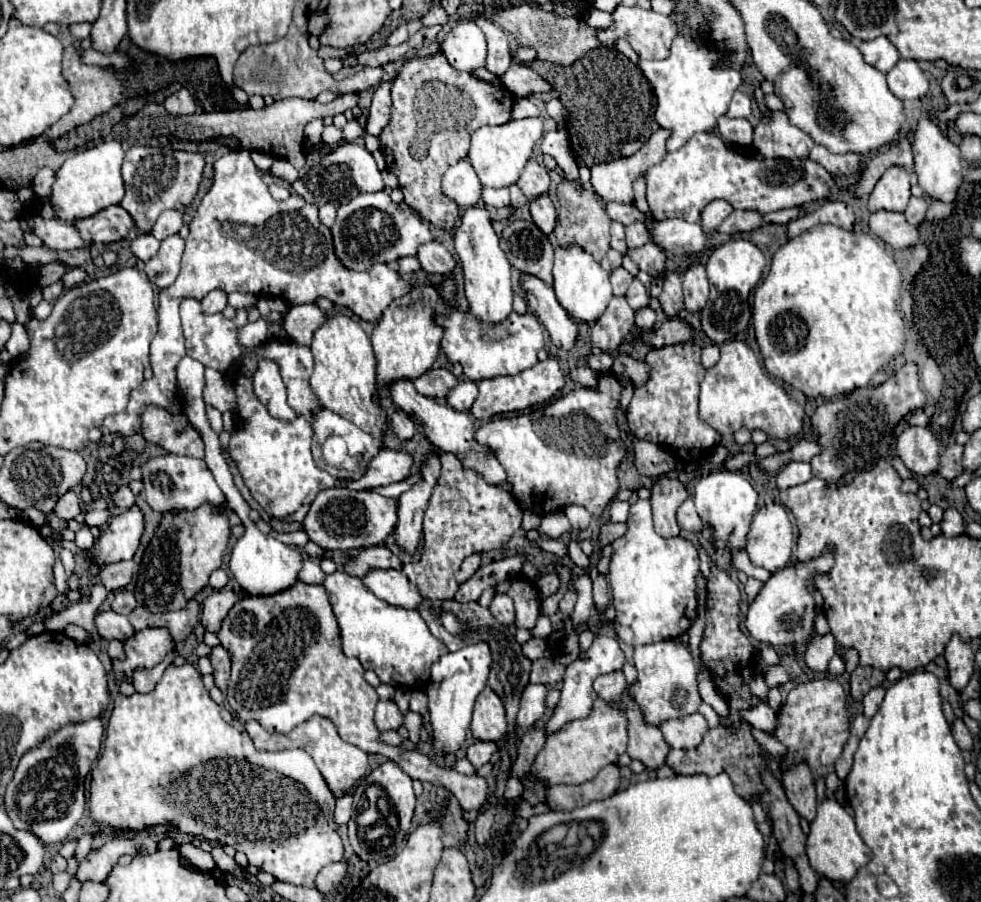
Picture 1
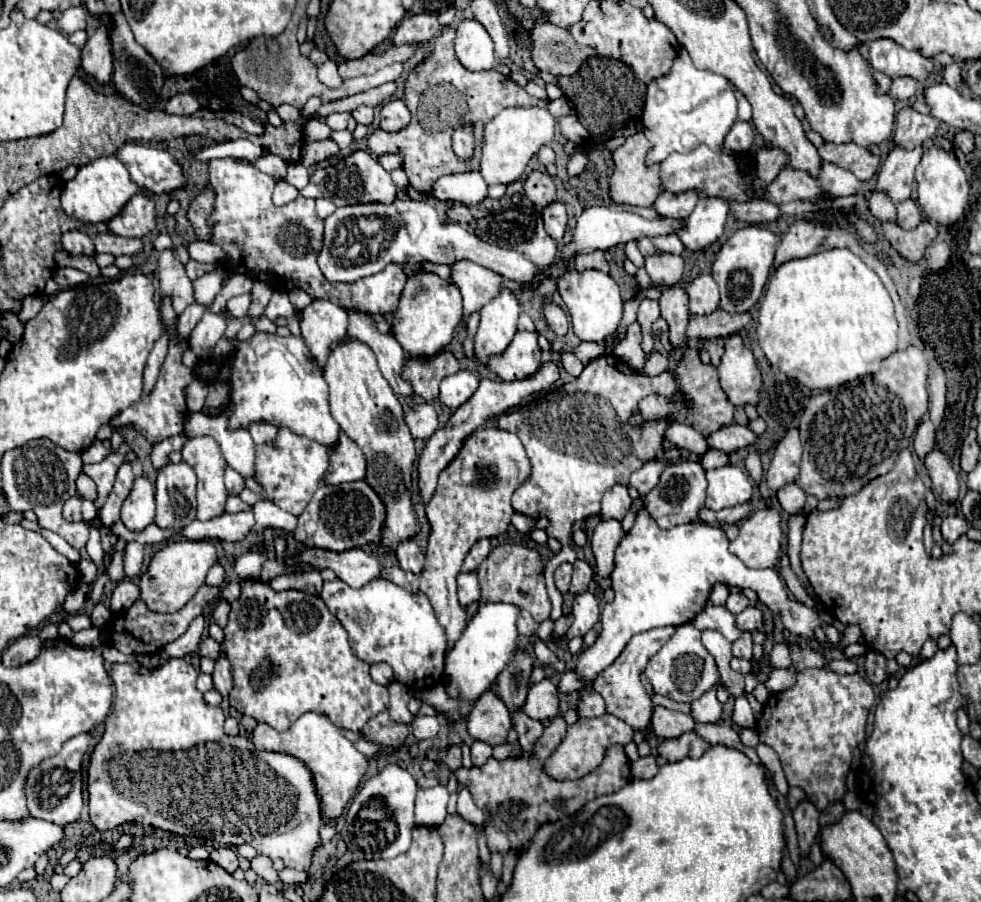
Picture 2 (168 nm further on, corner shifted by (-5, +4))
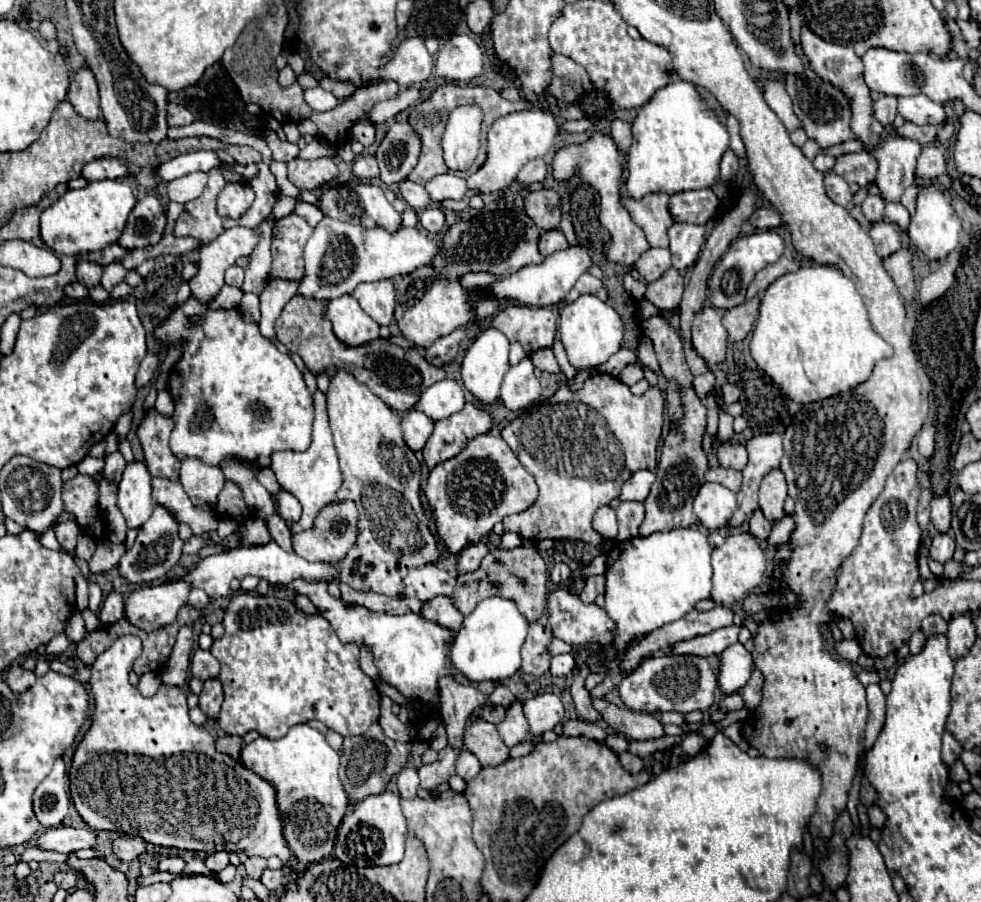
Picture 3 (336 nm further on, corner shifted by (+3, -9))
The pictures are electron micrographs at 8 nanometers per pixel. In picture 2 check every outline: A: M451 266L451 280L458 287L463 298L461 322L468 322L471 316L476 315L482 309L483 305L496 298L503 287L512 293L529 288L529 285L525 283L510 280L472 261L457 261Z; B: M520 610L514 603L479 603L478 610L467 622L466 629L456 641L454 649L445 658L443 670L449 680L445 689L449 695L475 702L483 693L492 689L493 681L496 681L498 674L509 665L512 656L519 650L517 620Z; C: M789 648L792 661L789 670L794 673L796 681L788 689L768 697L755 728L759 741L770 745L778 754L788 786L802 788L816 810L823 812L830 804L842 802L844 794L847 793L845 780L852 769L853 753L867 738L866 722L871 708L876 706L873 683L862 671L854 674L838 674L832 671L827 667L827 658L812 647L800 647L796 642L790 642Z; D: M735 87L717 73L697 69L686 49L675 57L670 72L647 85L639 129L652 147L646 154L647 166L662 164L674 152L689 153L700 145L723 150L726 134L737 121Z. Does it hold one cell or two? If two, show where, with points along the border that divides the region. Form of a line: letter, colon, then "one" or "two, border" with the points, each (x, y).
A: one
B: one
C: one
D: one

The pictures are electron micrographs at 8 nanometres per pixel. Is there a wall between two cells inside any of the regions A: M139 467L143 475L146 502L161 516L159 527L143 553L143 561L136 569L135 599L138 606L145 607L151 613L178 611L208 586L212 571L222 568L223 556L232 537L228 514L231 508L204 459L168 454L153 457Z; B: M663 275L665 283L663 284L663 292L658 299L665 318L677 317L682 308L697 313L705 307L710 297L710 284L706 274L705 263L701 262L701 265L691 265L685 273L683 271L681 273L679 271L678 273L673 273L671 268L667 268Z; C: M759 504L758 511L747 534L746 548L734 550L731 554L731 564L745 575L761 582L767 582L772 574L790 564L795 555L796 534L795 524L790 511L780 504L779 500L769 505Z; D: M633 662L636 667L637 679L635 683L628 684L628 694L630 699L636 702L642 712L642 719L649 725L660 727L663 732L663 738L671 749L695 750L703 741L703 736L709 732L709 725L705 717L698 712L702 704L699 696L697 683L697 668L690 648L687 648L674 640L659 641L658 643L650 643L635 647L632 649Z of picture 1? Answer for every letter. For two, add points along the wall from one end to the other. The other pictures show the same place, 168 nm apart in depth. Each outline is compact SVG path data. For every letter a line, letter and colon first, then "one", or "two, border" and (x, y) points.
A: two, border (225, 502), (213, 503), (205, 501), (192, 509), (173, 509), (165, 511), (161, 515)
B: two, border (681, 273), (682, 290), (684, 307)
C: two, border (744, 549), (754, 564), (765, 568), (771, 574)
D: two, border (697, 712), (670, 718), (665, 720), (660, 726)

